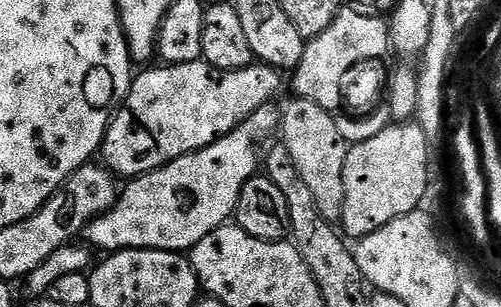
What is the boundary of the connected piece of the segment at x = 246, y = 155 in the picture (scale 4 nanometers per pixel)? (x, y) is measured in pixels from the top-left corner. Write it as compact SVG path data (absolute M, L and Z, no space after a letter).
M268 104L257 108L249 120L236 126L230 134L219 138L213 144L201 148L192 154L181 156L173 160L168 166L160 170L154 170L143 174L140 178L132 178L122 187L121 193L116 197L111 209L105 211L101 216L94 218L88 226L84 226L81 234L88 247L96 251L114 252L116 250L174 250L176 252L189 252L209 232L213 232L219 226L224 225L234 215L235 205L239 199L241 188L250 178L256 177L258 168L261 166L261 154L259 158L259 145L278 131L281 126L281 114L274 105Z

